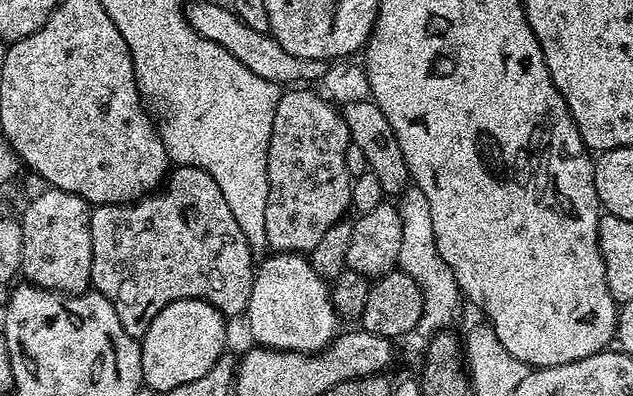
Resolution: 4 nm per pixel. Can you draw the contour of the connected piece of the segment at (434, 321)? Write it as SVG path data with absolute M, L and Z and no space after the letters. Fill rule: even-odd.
M414 184L408 185L397 205L401 216L401 256L398 269L412 277L421 290L423 311L413 331L413 338L420 344L426 344L452 329L451 325L459 314L461 291L453 276L453 268L449 268L449 264L445 264L437 252L437 236L433 236L433 216L429 212L429 200L425 200L425 192L418 190Z

